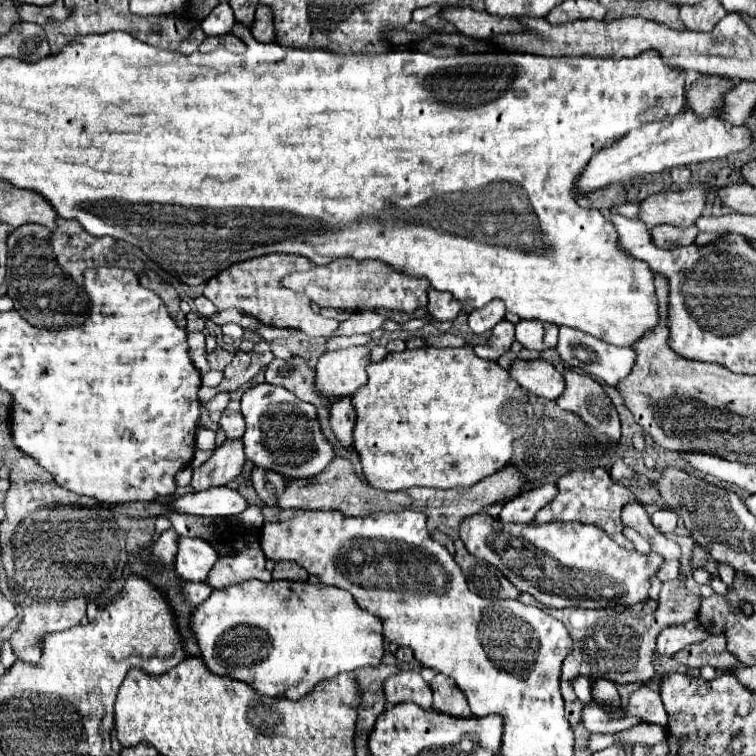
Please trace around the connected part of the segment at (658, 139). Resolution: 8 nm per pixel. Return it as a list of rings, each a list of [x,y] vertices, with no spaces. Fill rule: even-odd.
[[[681,112],[675,118],[665,118],[661,122],[645,124],[643,128],[629,132],[615,144],[599,150],[589,160],[589,164],[581,172],[579,180],[573,184],[573,194],[581,196],[581,194],[589,194],[593,190],[605,188],[613,182],[645,180],[655,174],[661,174],[663,170],[673,170],[677,166],[723,158],[727,154],[745,150],[749,144],[751,144],[751,134],[741,126],[725,132],[725,122],[719,118],[699,120],[691,112]]]

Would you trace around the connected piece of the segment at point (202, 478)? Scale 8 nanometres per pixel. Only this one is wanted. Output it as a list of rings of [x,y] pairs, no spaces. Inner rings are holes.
[[[225,440],[213,456],[193,470],[191,488],[193,492],[203,492],[205,488],[229,484],[243,470],[245,454],[241,440]]]

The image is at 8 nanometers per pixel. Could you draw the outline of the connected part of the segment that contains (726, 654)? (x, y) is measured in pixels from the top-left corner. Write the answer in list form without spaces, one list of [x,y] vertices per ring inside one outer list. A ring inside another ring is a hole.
[[[725,634],[721,636],[709,636],[707,640],[699,644],[691,644],[689,648],[683,648],[673,656],[677,662],[689,666],[689,668],[701,668],[701,666],[713,666],[719,674],[723,672],[735,672],[739,668],[739,660],[731,656],[731,652],[725,648]]]

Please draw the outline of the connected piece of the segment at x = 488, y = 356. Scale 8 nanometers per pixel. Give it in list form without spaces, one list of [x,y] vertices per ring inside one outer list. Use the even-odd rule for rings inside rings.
[[[501,320],[493,332],[491,332],[491,338],[481,344],[481,346],[475,346],[475,352],[479,358],[485,358],[485,360],[499,360],[509,348],[511,344],[515,342],[515,326],[507,320]]]

